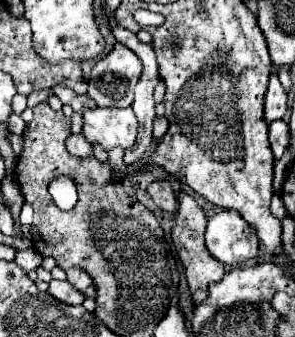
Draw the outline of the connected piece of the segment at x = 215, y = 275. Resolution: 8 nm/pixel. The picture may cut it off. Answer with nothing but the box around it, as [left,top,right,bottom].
[173,192,225,304]

